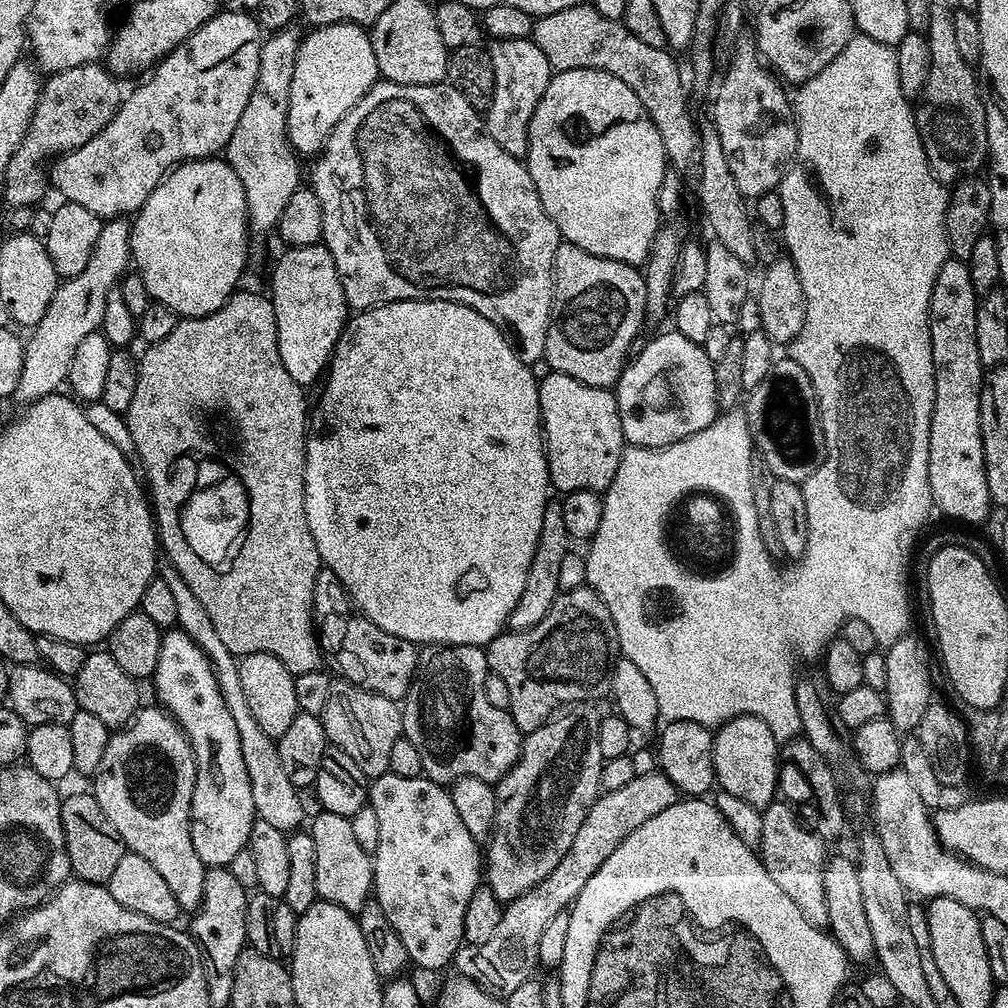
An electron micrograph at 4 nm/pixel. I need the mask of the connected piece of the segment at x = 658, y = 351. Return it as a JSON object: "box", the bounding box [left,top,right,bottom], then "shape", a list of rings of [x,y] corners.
{"box":[614,330,718,448],"shape":[[[668,330],[656,336],[640,353],[631,357],[630,363],[620,373],[614,385],[616,405],[622,422],[625,441],[634,448],[665,448],[698,430],[706,430],[716,421],[718,405],[714,390],[714,363],[707,357],[703,344],[682,338],[675,330]]]}

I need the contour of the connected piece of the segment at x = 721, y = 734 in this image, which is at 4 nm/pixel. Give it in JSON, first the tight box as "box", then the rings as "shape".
{"box":[712,716,782,810],"shape":[[[739,716],[719,725],[712,738],[712,753],[719,791],[734,794],[761,810],[777,799],[776,783],[780,780],[782,748],[762,718]]]}

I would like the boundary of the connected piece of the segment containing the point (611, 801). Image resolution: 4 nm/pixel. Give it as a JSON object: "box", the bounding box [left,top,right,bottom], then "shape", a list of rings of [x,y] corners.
{"box":[453,776,642,996],"shape":[[[635,776],[630,778],[630,782],[626,782],[626,786],[620,787],[619,790],[610,790],[597,796],[590,806],[582,826],[578,826],[578,834],[574,834],[574,842],[570,842],[570,850],[566,850],[566,854],[562,856],[562,862],[558,862],[558,866],[554,866],[554,870],[550,870],[550,874],[546,874],[546,878],[542,878],[542,882],[538,882],[538,886],[534,886],[526,894],[509,900],[503,905],[502,922],[498,922],[498,927],[494,930],[494,935],[490,937],[489,941],[478,946],[461,945],[459,951],[453,956],[453,967],[457,968],[455,971],[468,980],[479,984],[488,992],[499,996],[507,996],[513,993],[519,986],[522,986],[522,982],[531,979],[535,973],[533,971],[540,964],[538,949],[546,926],[550,926],[551,920],[558,918],[558,914],[568,912],[571,909],[572,903],[578,898],[578,894],[582,894],[582,886],[586,886],[586,882],[590,882],[590,878],[594,878],[598,866],[602,866],[602,862],[606,862],[606,858],[610,858],[610,854],[614,854],[614,850],[618,850],[620,843],[631,832],[638,830],[638,826],[642,826],[642,822],[636,822]]]}

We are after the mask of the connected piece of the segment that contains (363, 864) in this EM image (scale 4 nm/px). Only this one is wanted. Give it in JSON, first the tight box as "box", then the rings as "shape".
{"box":[310,810,374,913],"shape":[[[323,810],[317,812],[310,825],[315,847],[316,895],[334,906],[342,906],[342,910],[360,913],[374,892],[373,857],[354,839],[354,826],[349,817]]]}

